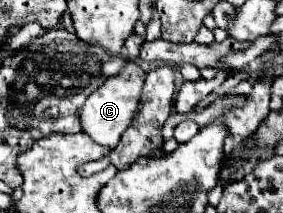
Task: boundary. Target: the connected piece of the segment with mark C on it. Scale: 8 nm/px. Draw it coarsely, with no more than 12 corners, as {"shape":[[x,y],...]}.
{"shape":[[128,61],[81,108],[83,132],[115,148],[141,110],[146,73]]}

